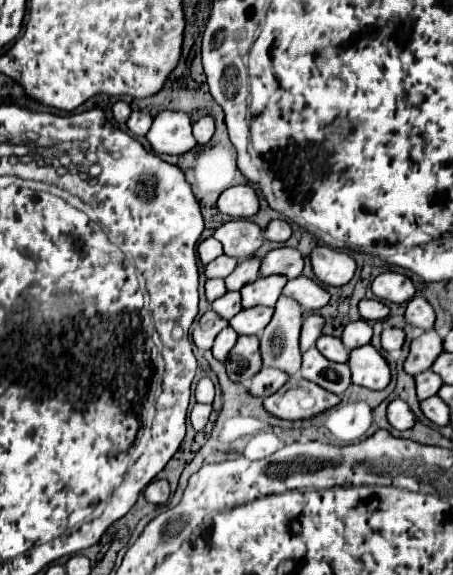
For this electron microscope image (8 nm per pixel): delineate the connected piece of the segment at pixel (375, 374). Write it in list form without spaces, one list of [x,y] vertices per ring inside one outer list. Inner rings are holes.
[[[357,347],[351,351],[349,367],[353,373],[353,383],[367,389],[385,389],[391,381],[391,369],[385,357],[373,347]]]

